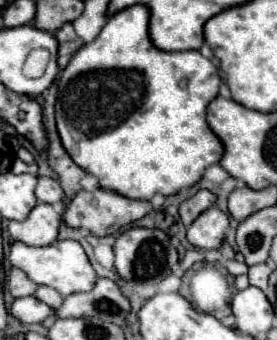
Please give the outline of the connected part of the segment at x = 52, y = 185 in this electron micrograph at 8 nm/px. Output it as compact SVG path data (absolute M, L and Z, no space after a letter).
M38 177L36 197L40 203L58 203L58 201L66 199L60 183L56 179L50 179L50 177Z

